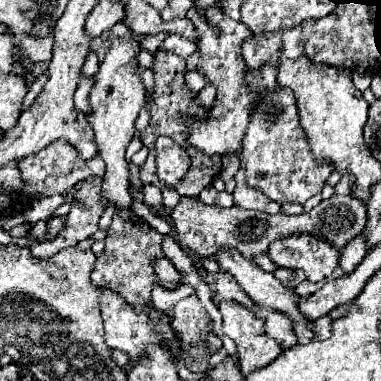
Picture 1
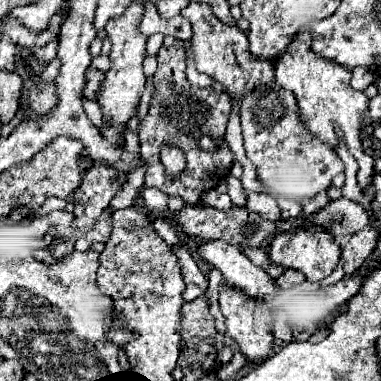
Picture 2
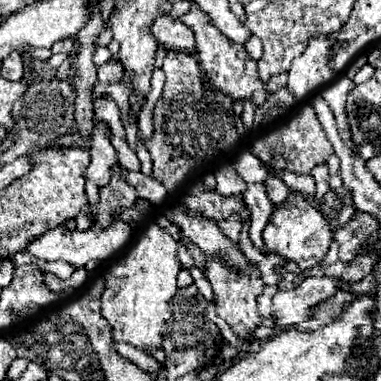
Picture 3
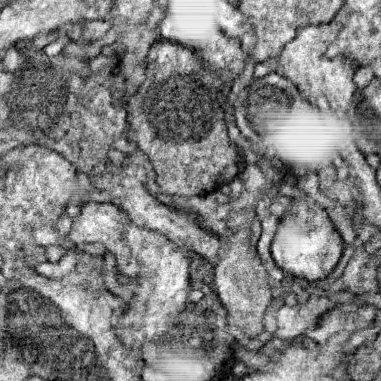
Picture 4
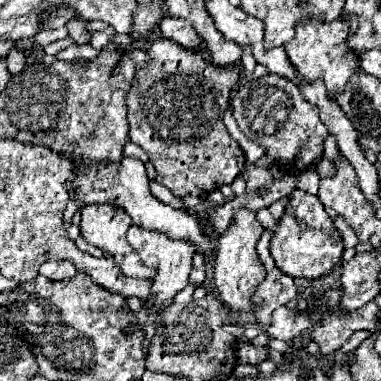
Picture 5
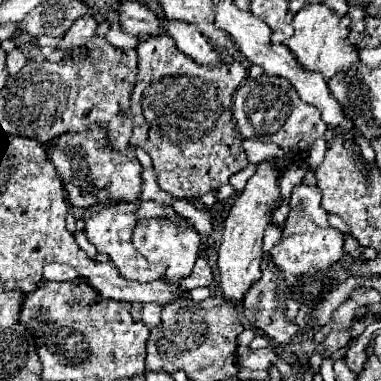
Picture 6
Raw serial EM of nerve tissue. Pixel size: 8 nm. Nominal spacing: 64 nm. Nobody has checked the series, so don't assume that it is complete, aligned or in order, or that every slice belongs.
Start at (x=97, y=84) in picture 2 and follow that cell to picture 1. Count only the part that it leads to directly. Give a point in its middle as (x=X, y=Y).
(x=92, y=66)

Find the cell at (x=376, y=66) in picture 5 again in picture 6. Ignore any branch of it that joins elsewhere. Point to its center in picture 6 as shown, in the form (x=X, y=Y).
(x=372, y=56)

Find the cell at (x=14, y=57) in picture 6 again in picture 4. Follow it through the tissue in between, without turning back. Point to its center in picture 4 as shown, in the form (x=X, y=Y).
(x=13, y=61)

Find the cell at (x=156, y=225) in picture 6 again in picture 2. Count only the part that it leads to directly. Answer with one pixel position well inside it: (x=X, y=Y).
(x=137, y=269)

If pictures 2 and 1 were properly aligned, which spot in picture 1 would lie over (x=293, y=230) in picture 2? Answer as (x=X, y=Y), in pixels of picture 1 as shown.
(x=293, y=230)

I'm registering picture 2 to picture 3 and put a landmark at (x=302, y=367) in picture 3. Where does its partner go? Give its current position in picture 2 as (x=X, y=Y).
(x=308, y=376)

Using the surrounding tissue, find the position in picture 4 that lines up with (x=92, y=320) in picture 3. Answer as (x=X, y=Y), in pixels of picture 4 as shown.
(x=103, y=337)

